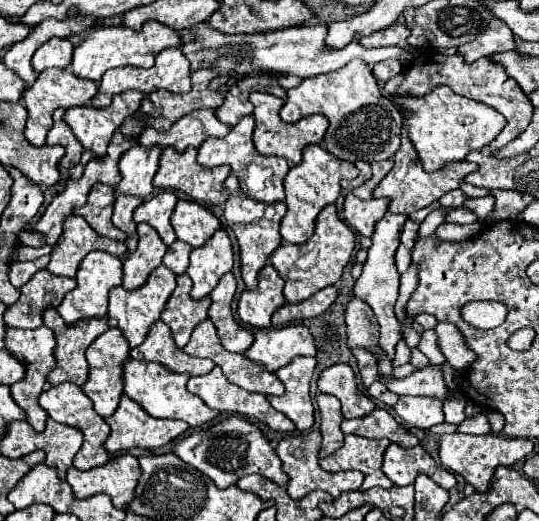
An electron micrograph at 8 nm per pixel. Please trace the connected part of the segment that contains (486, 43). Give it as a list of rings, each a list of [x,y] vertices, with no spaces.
[[[497,18],[491,20],[491,24],[487,26],[487,30],[477,36],[477,40],[473,44],[465,44],[459,46],[459,56],[463,56],[465,62],[475,62],[481,56],[491,56],[495,52],[507,52],[507,50],[515,50],[515,42],[513,42],[513,32],[509,32],[509,26]]]

